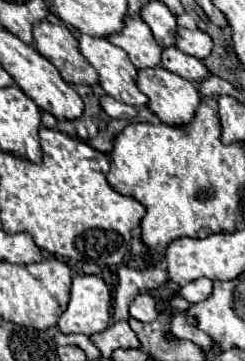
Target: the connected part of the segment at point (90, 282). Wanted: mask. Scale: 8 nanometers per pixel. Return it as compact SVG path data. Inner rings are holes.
M76 276L72 280L70 304L58 320L58 330L86 336L102 332L110 322L110 300L110 288L100 276Z

